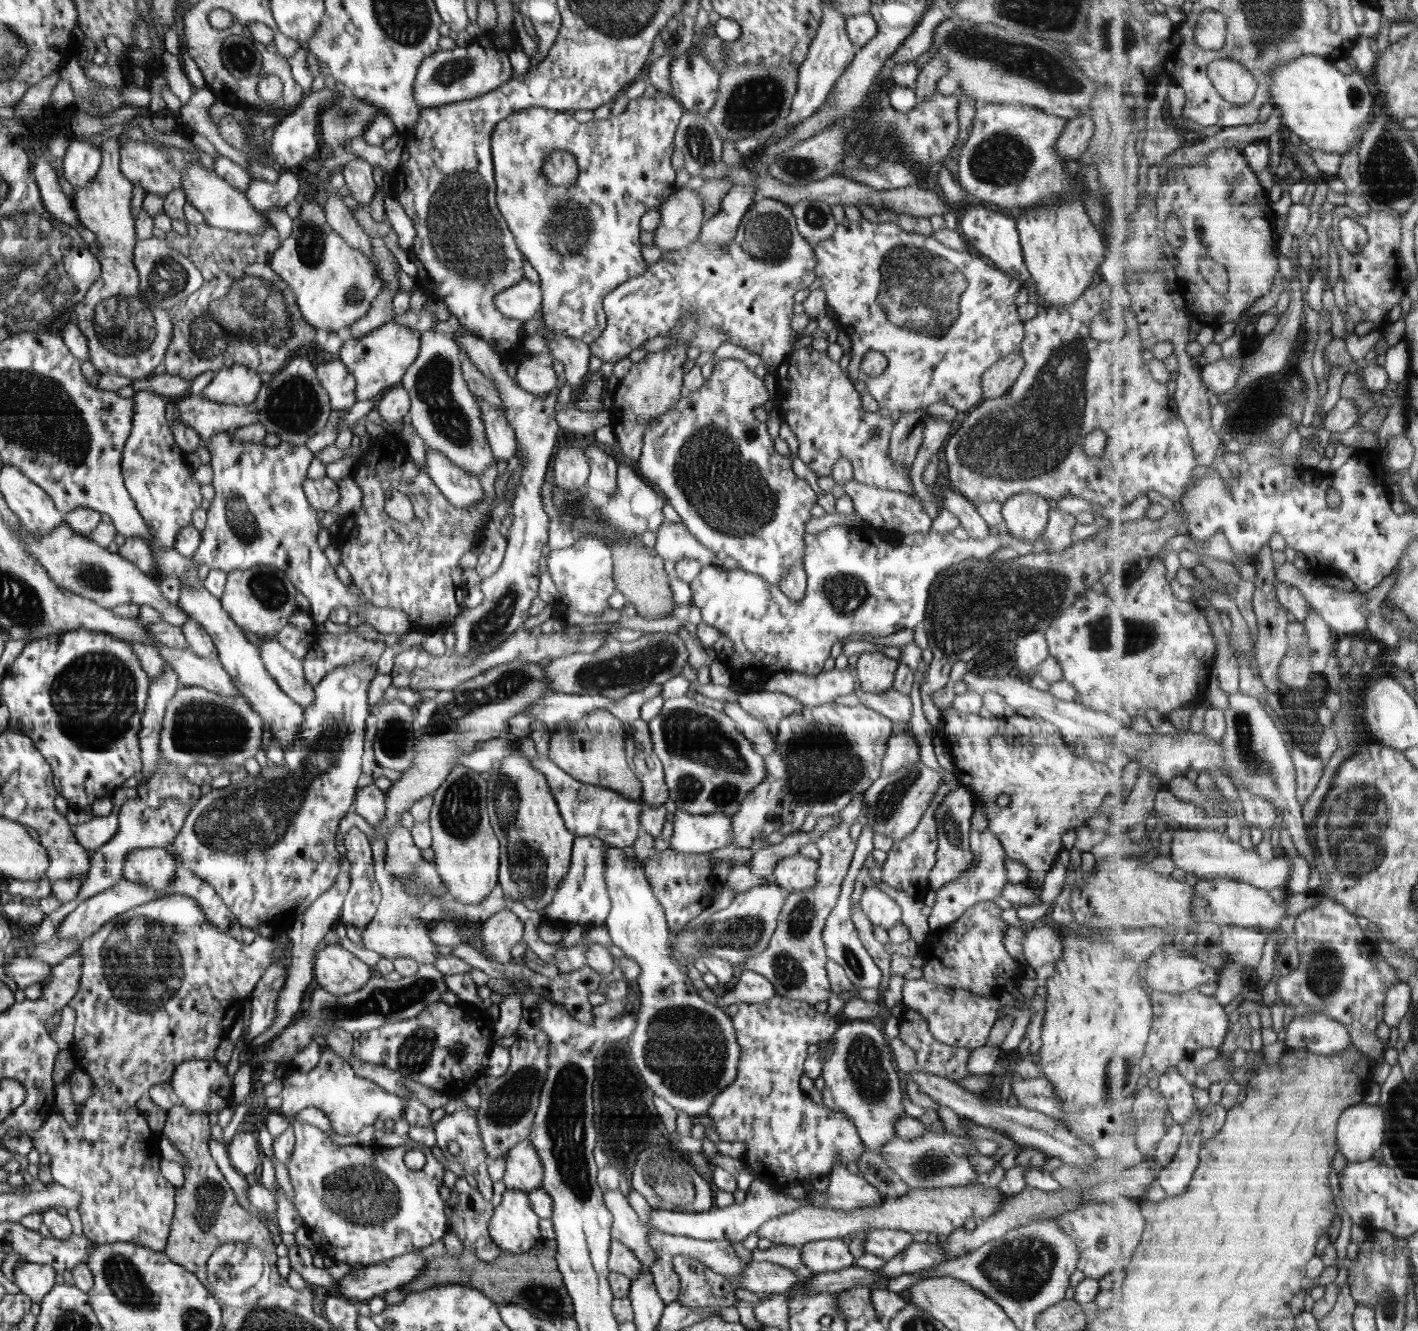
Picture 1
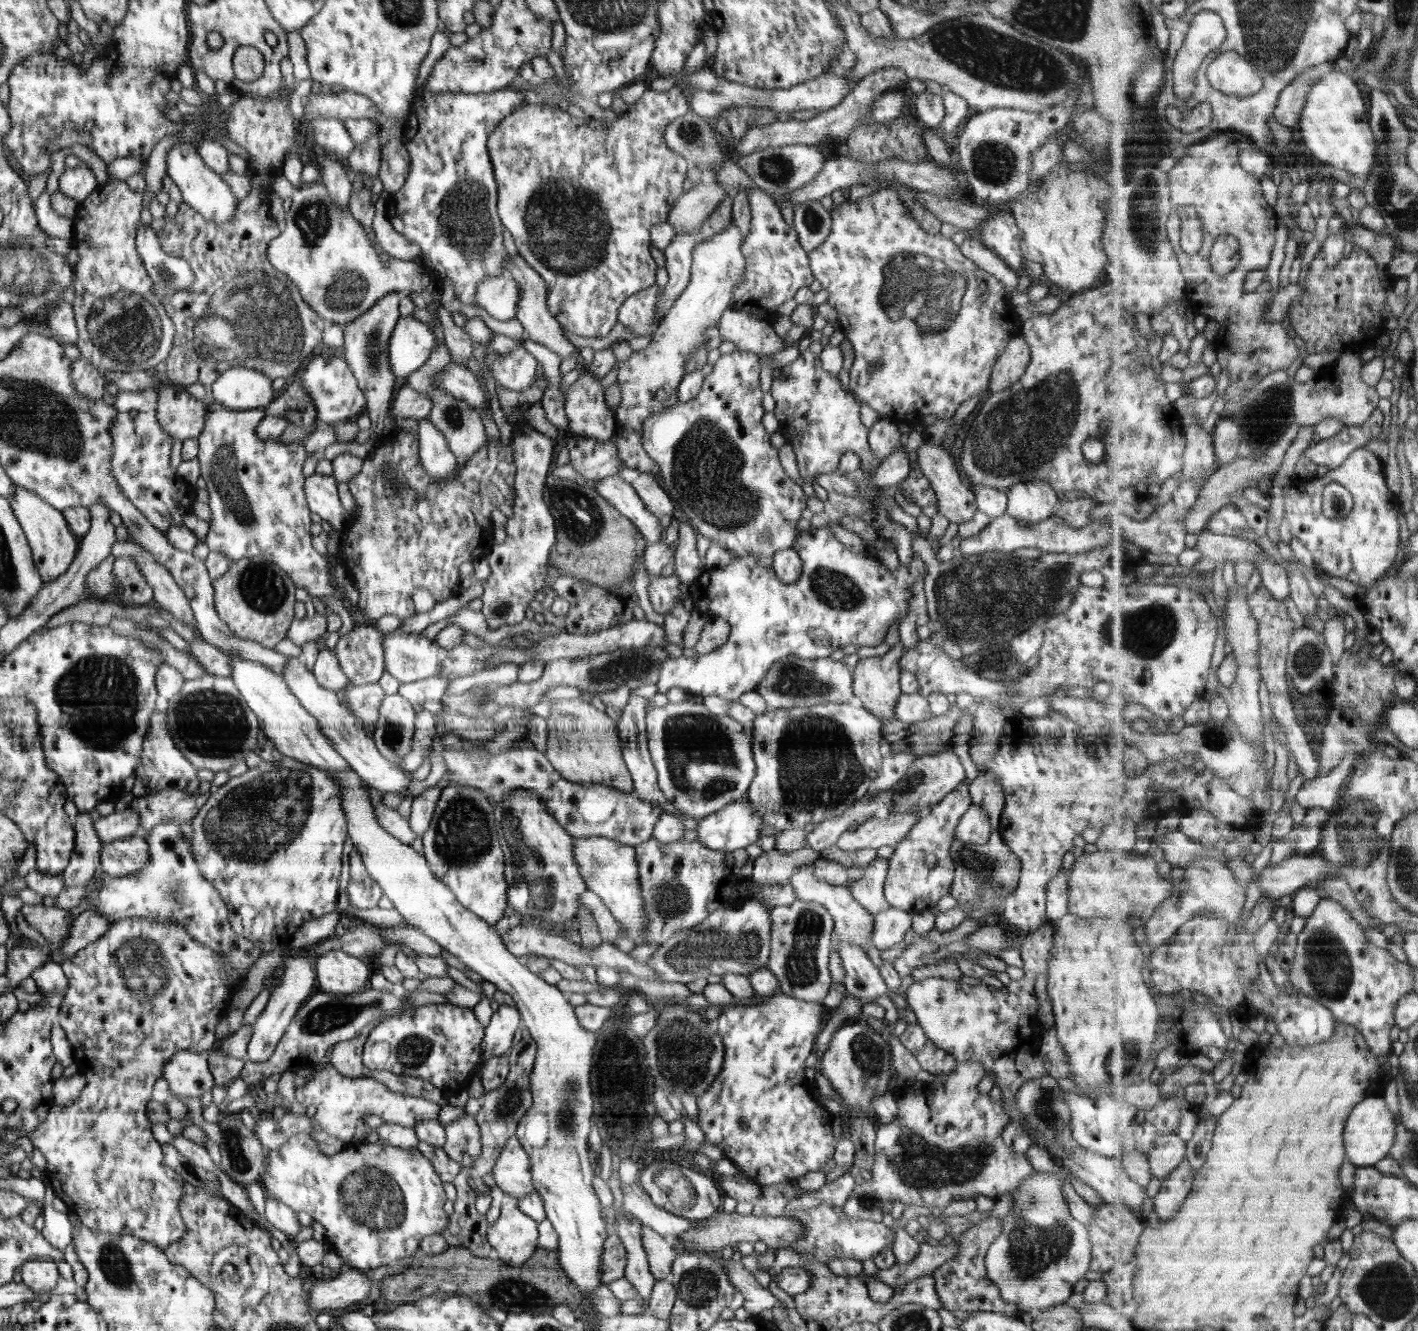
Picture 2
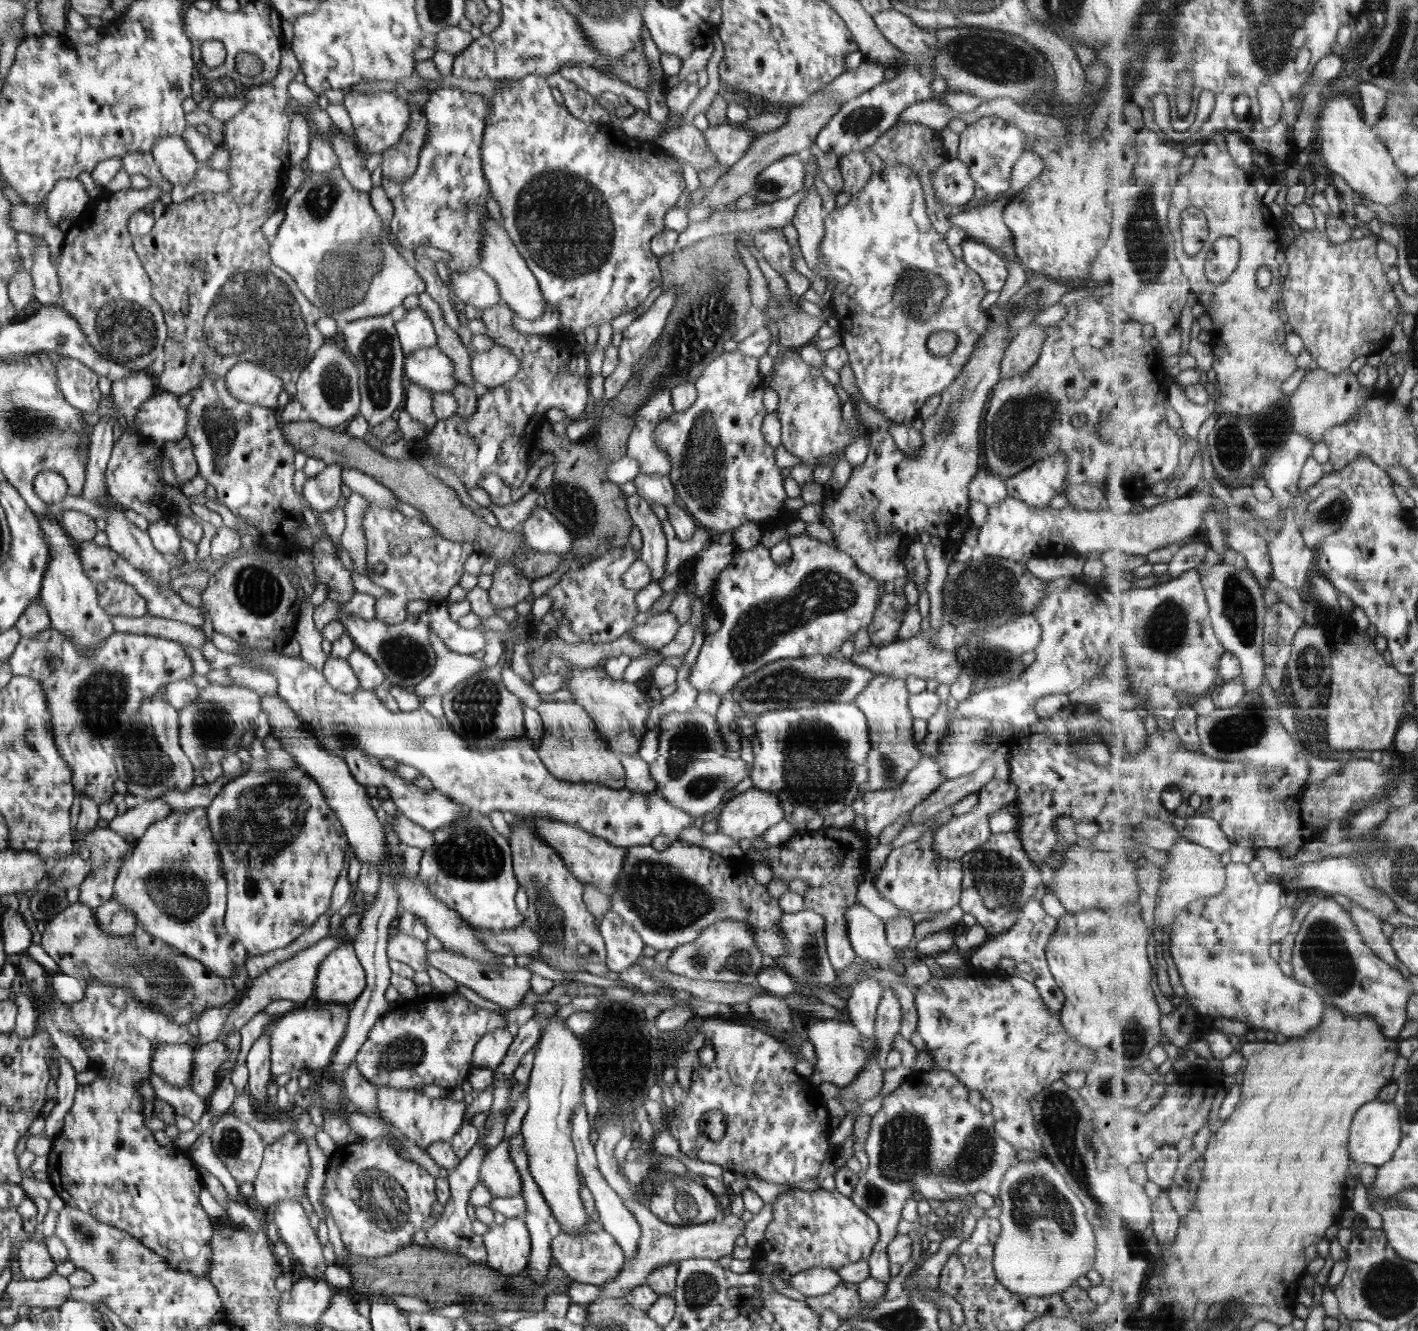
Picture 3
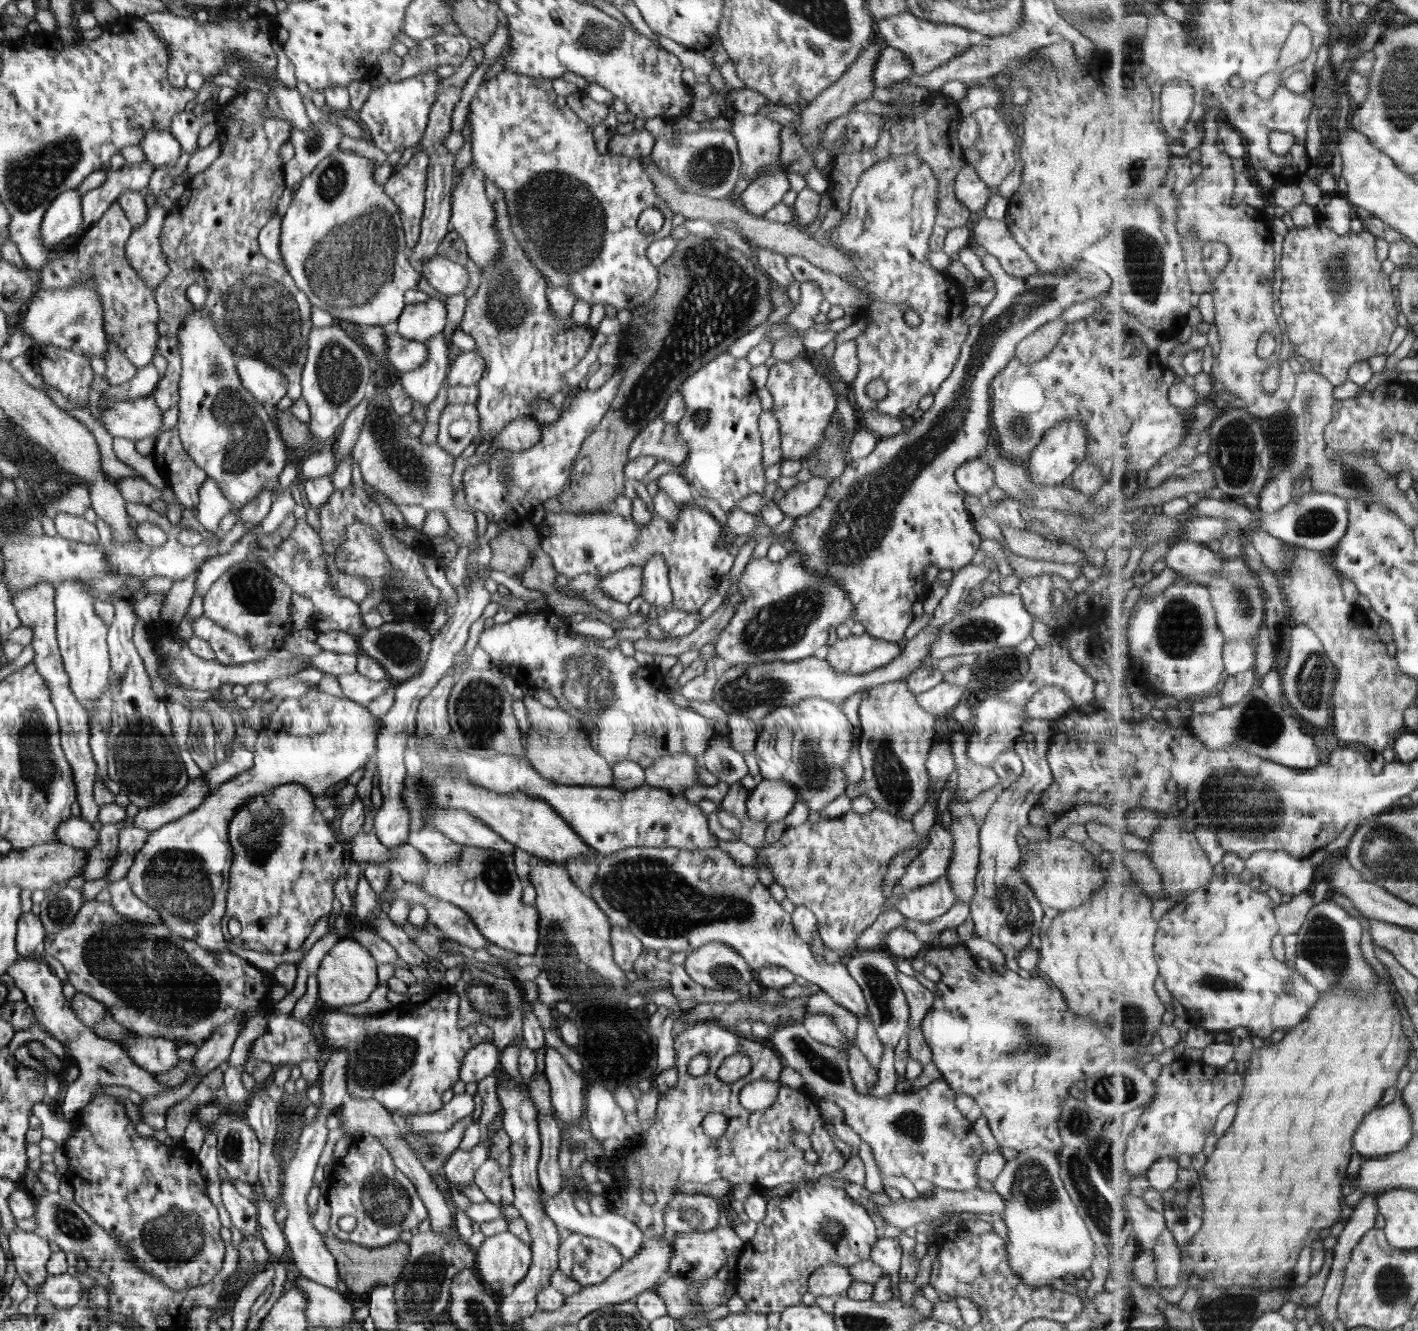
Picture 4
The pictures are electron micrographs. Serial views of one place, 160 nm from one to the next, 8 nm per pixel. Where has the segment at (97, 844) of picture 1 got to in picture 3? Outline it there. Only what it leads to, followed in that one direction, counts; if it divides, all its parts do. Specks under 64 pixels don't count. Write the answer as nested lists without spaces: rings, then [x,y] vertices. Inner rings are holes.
[[[163,799],[140,801],[135,807],[127,808],[124,814],[117,814],[109,820],[107,828],[123,837],[130,834],[139,839],[151,824],[164,820],[170,814],[171,805]]]

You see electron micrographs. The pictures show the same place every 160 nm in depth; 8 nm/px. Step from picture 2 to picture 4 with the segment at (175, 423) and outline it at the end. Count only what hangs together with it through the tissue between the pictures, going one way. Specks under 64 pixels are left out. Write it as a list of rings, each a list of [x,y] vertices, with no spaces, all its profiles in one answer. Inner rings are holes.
[[[154,397],[138,399],[106,399],[96,419],[114,438],[128,438],[134,443],[150,436],[159,436],[163,412],[156,406]]]

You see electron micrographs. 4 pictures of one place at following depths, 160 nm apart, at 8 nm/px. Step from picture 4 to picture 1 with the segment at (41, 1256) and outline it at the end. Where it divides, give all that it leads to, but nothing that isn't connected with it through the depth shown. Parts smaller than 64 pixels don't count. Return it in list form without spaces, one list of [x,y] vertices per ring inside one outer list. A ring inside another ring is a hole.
[[[24,1262],[22,1267],[13,1270],[14,1282],[21,1294],[29,1297],[32,1304],[37,1306],[53,1289],[57,1273],[50,1264],[31,1262]]]

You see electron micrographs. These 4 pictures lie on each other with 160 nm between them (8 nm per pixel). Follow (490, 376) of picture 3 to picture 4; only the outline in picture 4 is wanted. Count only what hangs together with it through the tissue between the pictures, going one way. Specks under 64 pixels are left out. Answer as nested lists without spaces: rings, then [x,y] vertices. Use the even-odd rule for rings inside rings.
[[[478,350],[460,352],[450,364],[445,381],[449,382],[449,387],[477,386],[486,369],[487,364]]]

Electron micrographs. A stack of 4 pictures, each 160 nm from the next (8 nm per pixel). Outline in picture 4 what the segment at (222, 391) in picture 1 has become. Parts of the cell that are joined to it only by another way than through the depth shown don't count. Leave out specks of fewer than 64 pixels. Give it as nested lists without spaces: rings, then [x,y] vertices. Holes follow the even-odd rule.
[[[240,356],[236,360],[242,382],[266,410],[276,408],[288,392],[286,377],[268,363],[250,356]]]

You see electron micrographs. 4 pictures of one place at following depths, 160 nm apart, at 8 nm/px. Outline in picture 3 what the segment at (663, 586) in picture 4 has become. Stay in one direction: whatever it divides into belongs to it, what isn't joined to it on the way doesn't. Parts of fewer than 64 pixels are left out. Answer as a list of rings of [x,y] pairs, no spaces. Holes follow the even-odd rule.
[[[637,493],[628,496],[626,502],[632,523],[640,529],[642,534],[640,559],[648,564],[653,581],[661,584],[667,576],[664,570],[667,540],[660,526],[660,520],[650,509],[650,503]]]

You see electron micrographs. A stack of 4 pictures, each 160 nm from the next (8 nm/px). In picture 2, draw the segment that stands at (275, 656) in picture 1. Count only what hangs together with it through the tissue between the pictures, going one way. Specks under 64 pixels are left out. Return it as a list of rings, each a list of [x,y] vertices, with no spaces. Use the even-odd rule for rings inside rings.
[[[291,656],[287,663],[286,668],[284,668],[283,680],[289,686],[291,693],[295,694],[300,704],[310,714],[313,714],[314,718],[318,719],[321,733],[329,738],[335,751],[346,760],[354,772],[358,773],[361,780],[368,782],[368,788],[375,788],[382,793],[403,792],[405,797],[409,795],[407,786],[411,779],[406,777],[405,771],[399,765],[388,762],[380,754],[373,738],[360,725],[358,718],[350,713],[347,707],[340,704],[339,693],[320,686],[313,674],[306,670],[307,666],[301,656]]]

